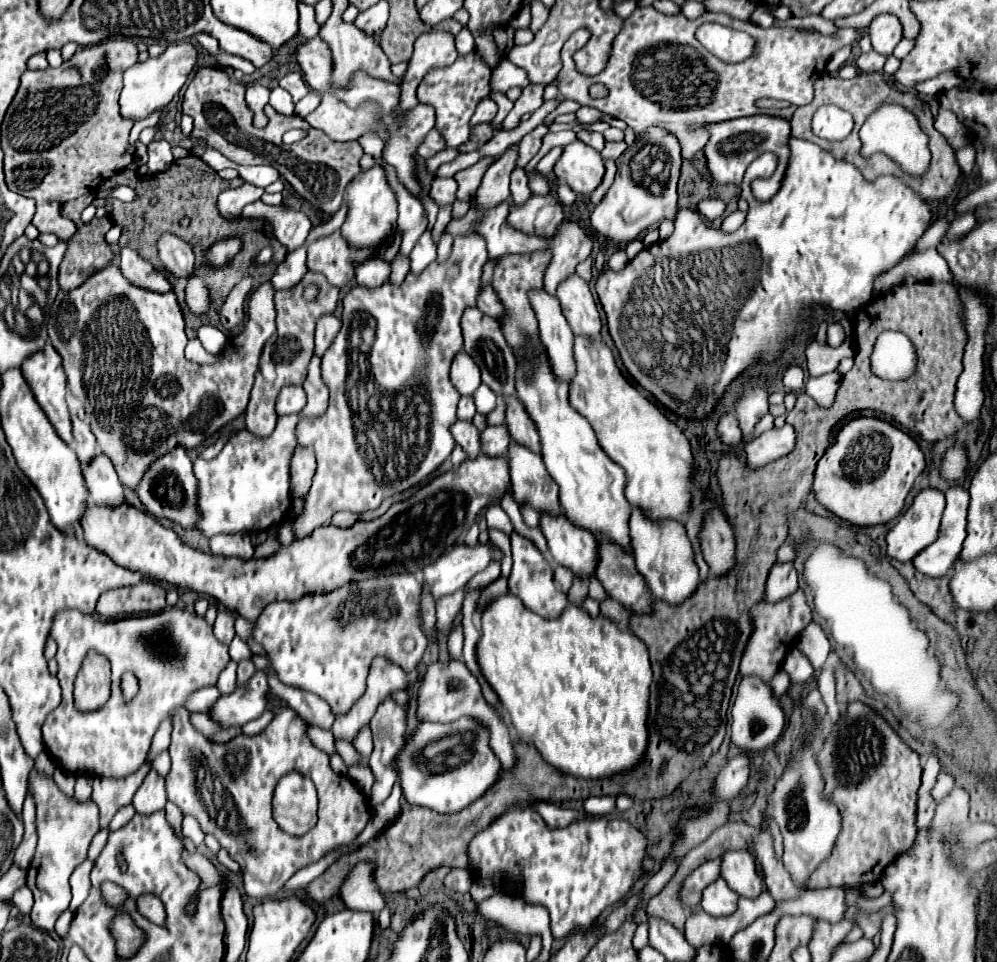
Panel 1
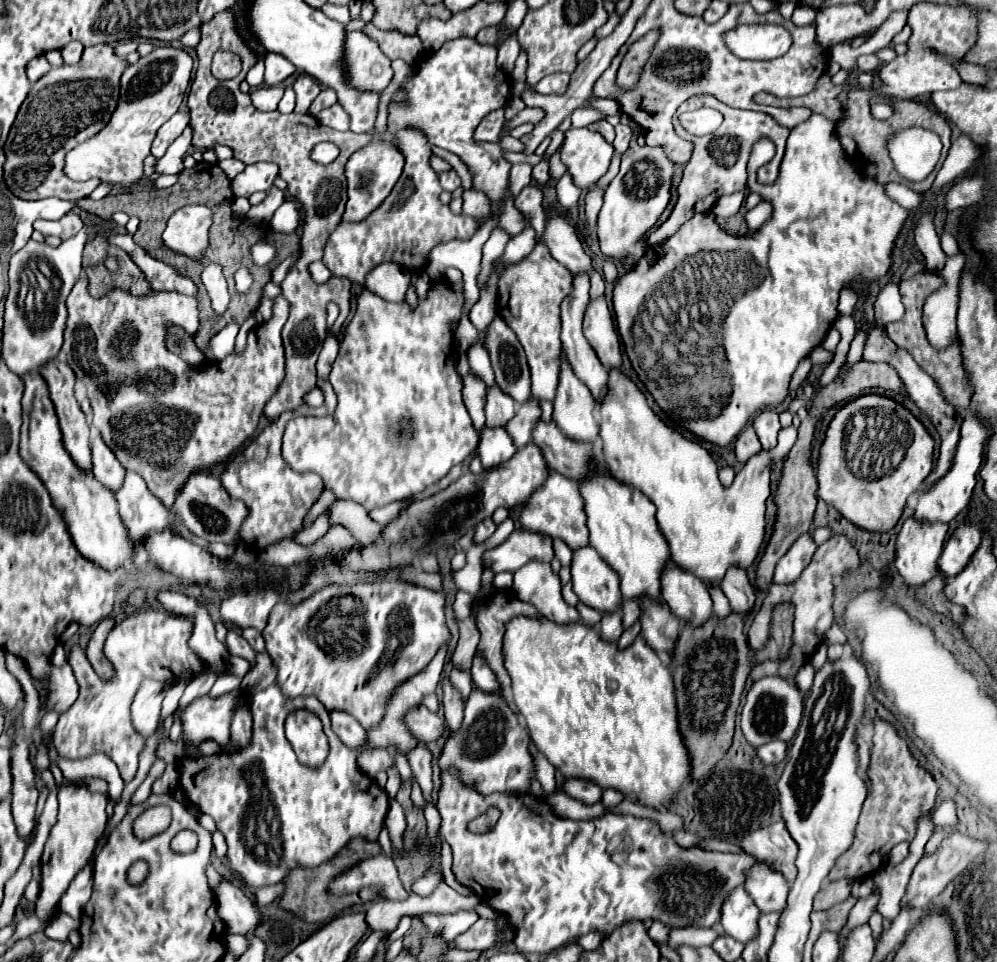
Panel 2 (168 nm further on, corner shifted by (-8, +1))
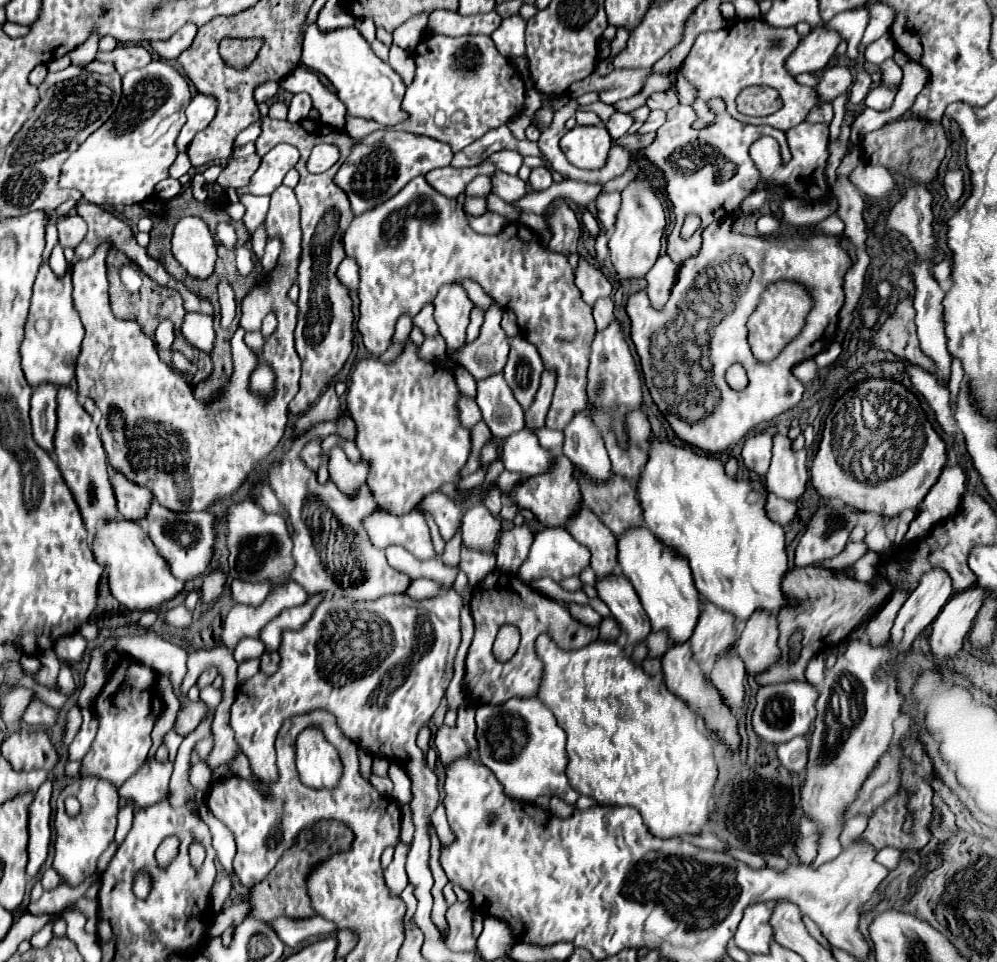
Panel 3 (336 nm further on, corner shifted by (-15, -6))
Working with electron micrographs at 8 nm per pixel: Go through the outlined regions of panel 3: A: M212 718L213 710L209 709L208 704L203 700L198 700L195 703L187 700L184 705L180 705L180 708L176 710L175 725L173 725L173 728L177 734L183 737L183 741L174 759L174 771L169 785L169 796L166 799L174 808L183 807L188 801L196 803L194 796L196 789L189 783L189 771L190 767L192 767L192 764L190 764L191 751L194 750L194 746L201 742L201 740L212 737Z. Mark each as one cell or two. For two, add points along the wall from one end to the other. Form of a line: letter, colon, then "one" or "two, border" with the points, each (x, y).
A: two, border (208, 708), (206, 715), (183, 738)

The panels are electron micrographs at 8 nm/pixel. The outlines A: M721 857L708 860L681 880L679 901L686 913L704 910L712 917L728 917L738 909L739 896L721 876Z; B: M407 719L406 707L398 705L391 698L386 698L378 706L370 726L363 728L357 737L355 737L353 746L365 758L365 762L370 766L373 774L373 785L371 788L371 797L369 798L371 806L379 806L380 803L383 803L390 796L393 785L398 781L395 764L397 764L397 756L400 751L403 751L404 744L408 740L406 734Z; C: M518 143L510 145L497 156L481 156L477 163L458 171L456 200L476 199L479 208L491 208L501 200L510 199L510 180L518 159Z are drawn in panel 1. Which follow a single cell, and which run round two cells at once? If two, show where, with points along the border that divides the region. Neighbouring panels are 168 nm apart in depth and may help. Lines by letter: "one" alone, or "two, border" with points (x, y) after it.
A: two, border (721, 876), (703, 890), (700, 898), (701, 909)
B: two, border (368, 728), (372, 736), (372, 750), (366, 761)
C: two, border (498, 157), (484, 172), (476, 189), (475, 197)

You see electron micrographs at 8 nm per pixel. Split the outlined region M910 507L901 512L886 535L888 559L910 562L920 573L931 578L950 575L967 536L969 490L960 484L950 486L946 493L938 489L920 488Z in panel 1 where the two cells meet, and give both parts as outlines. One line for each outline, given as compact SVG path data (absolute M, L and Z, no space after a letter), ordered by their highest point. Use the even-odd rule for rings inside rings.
M960 484L950 486L945 493L945 501L938 538L926 549L923 549L919 555L916 555L915 560L911 561L916 570L931 578L945 577L952 573L967 536L969 490L964 489Z
M920 488L919 494L916 495L910 507L901 512L895 525L892 526L886 535L887 544L886 555L888 559L906 563L915 560L923 549L931 545L938 538L939 527L941 525L941 517L945 509L945 493L938 489Z

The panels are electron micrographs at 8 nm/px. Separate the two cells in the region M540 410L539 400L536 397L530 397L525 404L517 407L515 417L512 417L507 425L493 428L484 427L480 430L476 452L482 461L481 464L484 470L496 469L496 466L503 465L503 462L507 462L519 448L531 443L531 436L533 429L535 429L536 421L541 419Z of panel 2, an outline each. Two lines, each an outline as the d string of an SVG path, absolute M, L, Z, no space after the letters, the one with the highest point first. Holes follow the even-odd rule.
M530 397L525 404L517 407L515 417L508 421L503 428L508 435L512 437L512 442L516 448L522 448L531 443L533 429L535 429L536 421L541 419L541 407L536 397Z
M484 427L479 432L476 452L484 470L503 465L519 450L503 427Z

